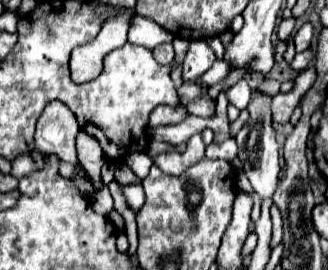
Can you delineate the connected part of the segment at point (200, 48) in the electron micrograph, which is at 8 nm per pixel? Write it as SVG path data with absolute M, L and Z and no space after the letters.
M191 41L191 47L183 61L183 81L193 83L197 77L201 77L215 61L213 49L207 45L207 41Z

